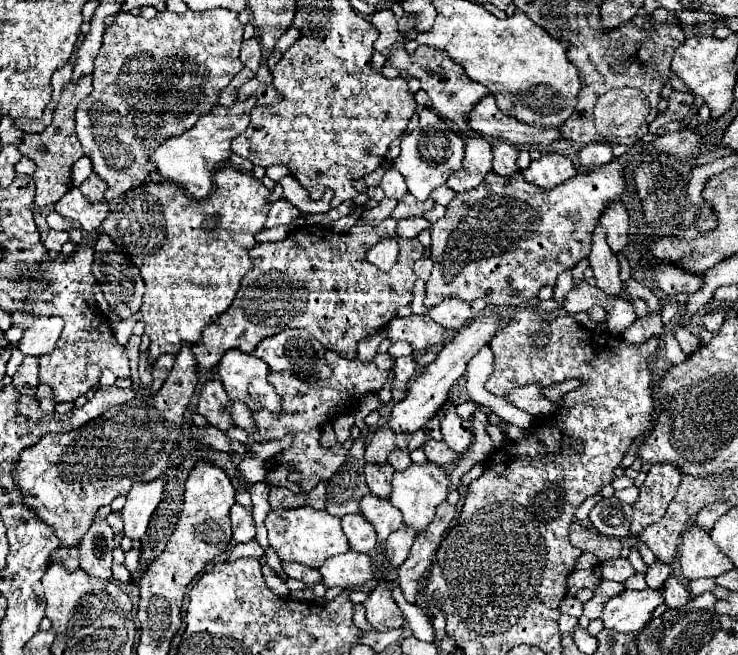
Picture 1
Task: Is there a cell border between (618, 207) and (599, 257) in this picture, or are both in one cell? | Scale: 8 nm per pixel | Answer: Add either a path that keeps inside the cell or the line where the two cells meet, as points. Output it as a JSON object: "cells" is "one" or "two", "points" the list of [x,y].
{"cells":"two","points":[[598,224],[605,228],[607,234],[606,242],[608,243],[608,246],[610,246],[610,248],[612,249],[613,255],[616,255]]}

